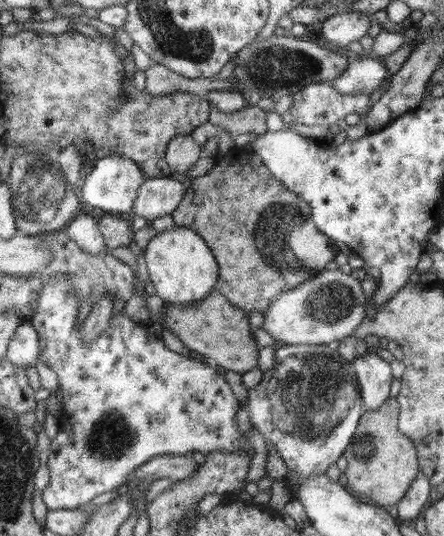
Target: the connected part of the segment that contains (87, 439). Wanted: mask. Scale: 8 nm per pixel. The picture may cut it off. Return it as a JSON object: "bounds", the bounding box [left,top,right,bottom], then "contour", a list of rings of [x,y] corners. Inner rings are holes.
{"bounds":[30,274,255,510],"contour":[[[66,274],[62,276],[52,276],[50,280],[42,286],[38,292],[38,305],[35,315],[32,317],[30,324],[36,330],[41,342],[41,352],[39,355],[39,362],[45,363],[52,371],[56,372],[59,382],[59,391],[61,392],[62,410],[59,415],[60,430],[58,435],[52,439],[50,445],[50,455],[48,455],[48,469],[50,470],[50,479],[46,488],[42,491],[42,500],[47,506],[48,510],[53,509],[74,509],[85,503],[90,503],[94,497],[112,491],[120,485],[127,485],[132,477],[132,473],[136,472],[144,463],[157,456],[184,456],[192,455],[193,453],[202,453],[204,455],[213,452],[243,452],[249,454],[252,459],[255,451],[252,441],[246,440],[245,435],[241,433],[241,429],[237,425],[237,416],[241,409],[241,404],[234,396],[230,385],[226,382],[224,376],[216,372],[215,366],[211,362],[204,359],[191,358],[180,353],[170,350],[162,339],[153,335],[148,331],[148,322],[137,322],[132,320],[124,309],[112,314],[110,319],[110,327],[106,328],[100,336],[95,338],[93,342],[84,342],[82,334],[80,334],[80,327],[78,321],[78,311],[80,311],[80,301],[78,301],[78,290],[74,290],[73,277],[68,277]]]}

